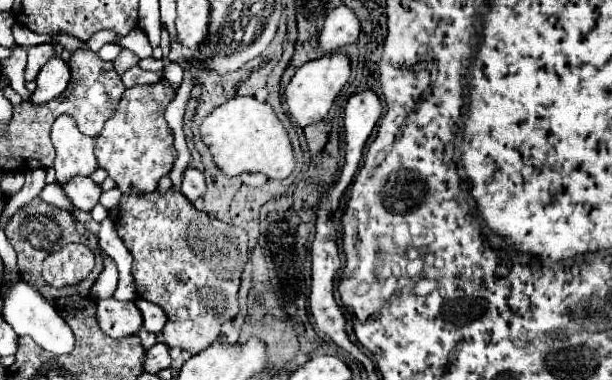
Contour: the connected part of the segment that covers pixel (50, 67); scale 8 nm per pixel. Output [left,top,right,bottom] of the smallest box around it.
[31,56,71,104]

